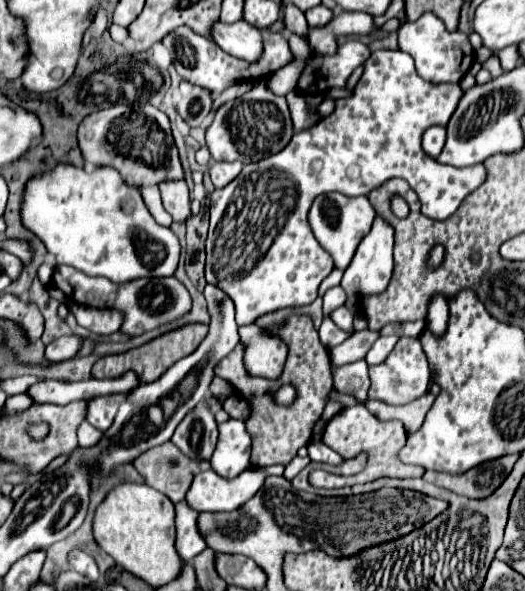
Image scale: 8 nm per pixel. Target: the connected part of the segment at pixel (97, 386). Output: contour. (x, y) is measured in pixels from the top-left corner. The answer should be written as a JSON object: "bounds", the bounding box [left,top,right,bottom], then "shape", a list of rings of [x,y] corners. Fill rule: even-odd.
{"bounds":[27,372,141,406],"shape":[[[125,372],[117,380],[85,380],[85,382],[61,382],[61,380],[41,380],[27,388],[27,396],[33,402],[49,402],[65,406],[75,400],[91,400],[95,396],[131,392],[141,384],[135,372]]]}

